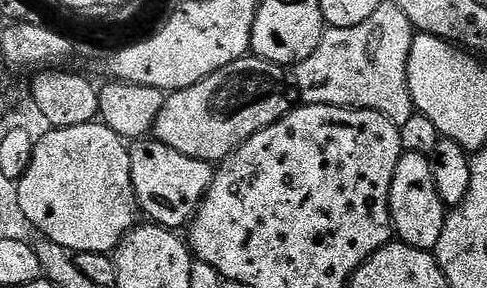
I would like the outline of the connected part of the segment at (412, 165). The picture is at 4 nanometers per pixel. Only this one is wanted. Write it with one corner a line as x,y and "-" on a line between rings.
404,152
390,182
388,209
392,211
392,226
399,243
409,244
423,252
432,252
442,238
446,206
434,182
432,161
422,153

